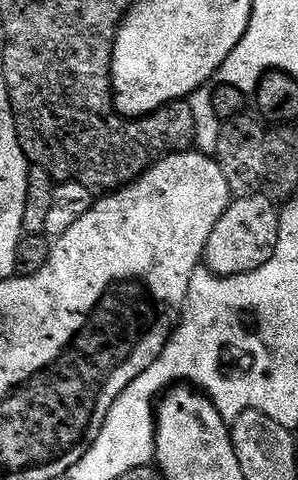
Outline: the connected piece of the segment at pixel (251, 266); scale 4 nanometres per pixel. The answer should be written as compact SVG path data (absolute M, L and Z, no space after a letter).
M266 194L256 196L239 196L231 199L224 210L220 222L208 234L204 264L213 275L239 276L252 270L260 270L278 245L280 238L280 208L266 197Z

